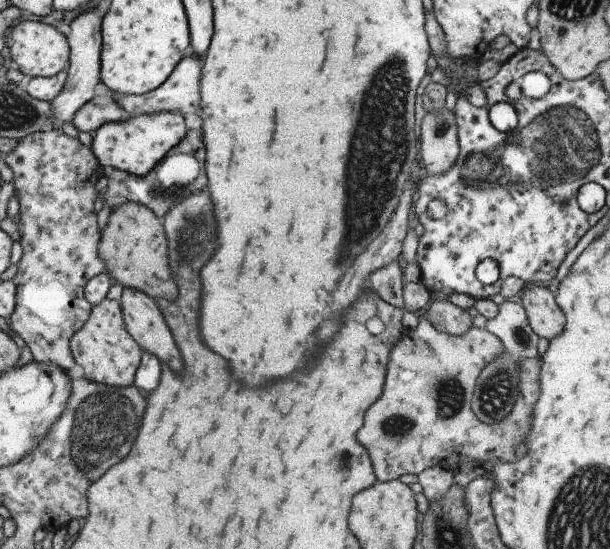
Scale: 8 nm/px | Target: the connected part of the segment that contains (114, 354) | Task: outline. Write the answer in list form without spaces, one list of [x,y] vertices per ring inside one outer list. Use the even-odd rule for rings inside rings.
[[[107,298],[92,306],[83,328],[73,333],[70,349],[75,362],[84,370],[84,378],[105,386],[131,386],[141,364],[141,347],[127,332],[120,302]]]

